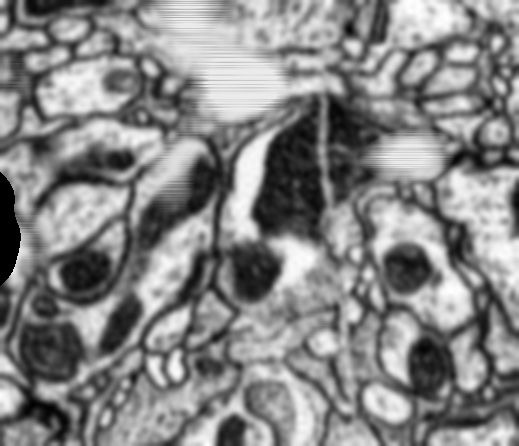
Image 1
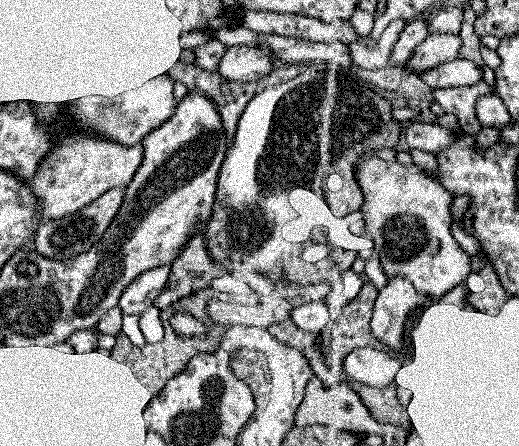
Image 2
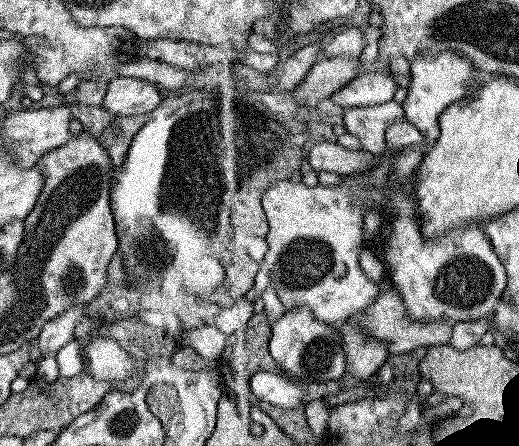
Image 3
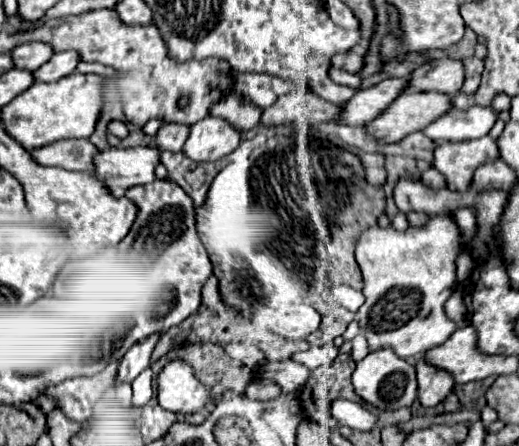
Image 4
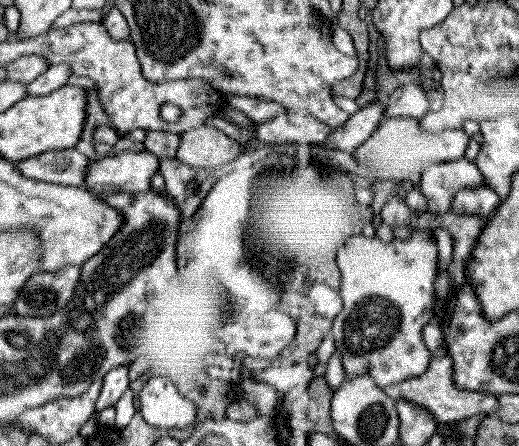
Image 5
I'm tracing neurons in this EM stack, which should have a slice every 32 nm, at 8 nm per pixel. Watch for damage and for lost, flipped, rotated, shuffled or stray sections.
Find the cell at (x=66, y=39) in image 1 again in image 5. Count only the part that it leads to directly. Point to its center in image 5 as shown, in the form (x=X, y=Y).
(x=26, y=70)

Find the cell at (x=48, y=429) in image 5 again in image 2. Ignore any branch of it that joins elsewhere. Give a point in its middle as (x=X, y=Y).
(x=85, y=342)

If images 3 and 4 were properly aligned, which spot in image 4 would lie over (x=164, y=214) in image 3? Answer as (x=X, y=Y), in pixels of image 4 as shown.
(x=258, y=255)

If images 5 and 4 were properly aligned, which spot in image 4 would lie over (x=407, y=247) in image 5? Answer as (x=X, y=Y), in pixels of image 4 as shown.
(x=426, y=230)

